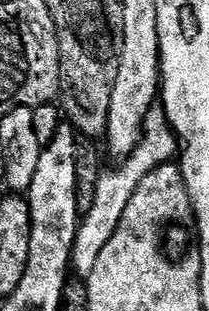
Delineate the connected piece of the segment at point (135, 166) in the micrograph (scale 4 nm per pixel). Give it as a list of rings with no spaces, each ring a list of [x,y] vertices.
[[[153,107],[144,120],[144,130],[140,136],[138,147],[134,147],[134,151],[121,164],[124,166],[121,169],[112,169],[109,173],[107,170],[100,174],[98,191],[94,195],[94,207],[90,207],[90,211],[83,214],[76,230],[72,248],[72,269],[80,272],[77,274],[86,275],[90,271],[94,271],[94,263],[98,263],[98,255],[102,255],[102,247],[106,247],[106,243],[110,243],[110,235],[114,235],[114,231],[126,211],[126,203],[130,203],[138,183],[142,183],[142,179],[146,179],[146,175],[157,169],[159,165],[169,164],[177,156],[177,153],[178,142],[175,131],[170,127],[163,108]]]

